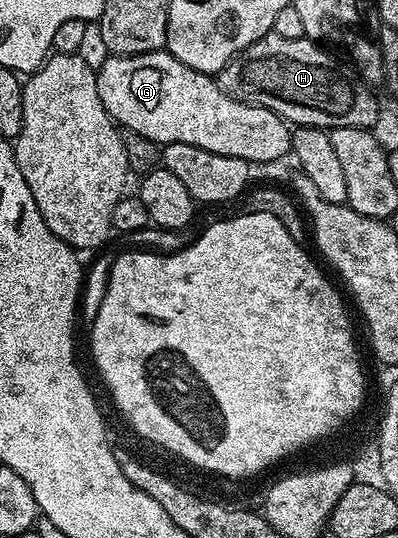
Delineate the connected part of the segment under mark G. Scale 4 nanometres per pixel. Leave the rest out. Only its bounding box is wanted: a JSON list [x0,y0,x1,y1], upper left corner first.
[95,51,293,163]

